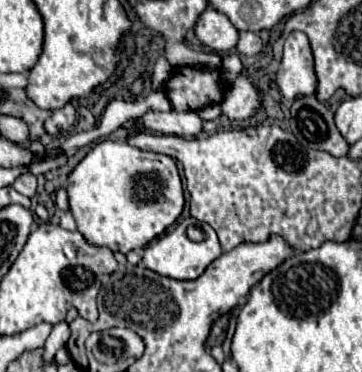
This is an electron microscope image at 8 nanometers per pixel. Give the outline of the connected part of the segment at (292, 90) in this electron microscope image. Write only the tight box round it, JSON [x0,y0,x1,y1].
[273,32,317,100]

